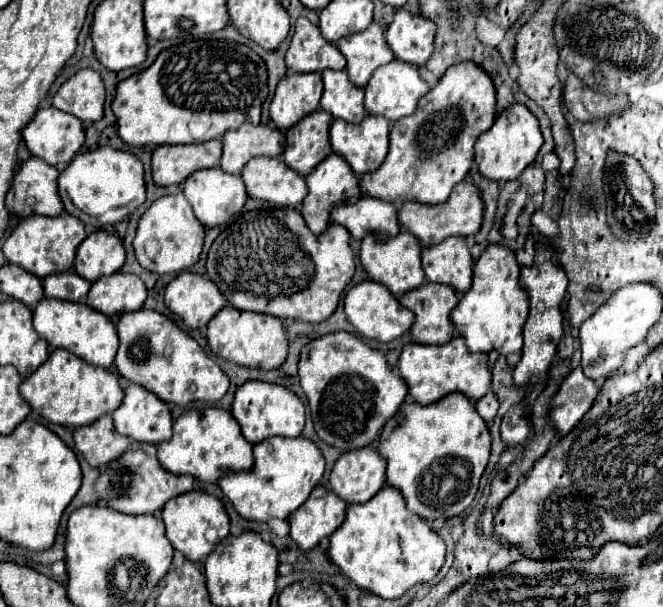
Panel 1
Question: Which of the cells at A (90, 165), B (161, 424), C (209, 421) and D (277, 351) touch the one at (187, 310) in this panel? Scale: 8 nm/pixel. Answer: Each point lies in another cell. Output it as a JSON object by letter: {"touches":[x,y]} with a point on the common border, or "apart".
{"A":"apart","B":"apart","C":"apart","D":{"touches":[214,315]}}

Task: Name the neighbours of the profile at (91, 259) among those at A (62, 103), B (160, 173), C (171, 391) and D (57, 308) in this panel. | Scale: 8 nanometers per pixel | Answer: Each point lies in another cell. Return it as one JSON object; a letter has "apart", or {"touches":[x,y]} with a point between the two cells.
{"A":"apart","B":"apart","C":"apart","D":"apart"}

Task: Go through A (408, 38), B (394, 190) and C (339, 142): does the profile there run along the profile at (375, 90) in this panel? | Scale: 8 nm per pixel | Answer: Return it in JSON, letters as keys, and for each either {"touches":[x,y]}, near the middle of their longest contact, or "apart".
{"A":{"touches":[406,63]},"B":{"touches":[414,110]},"C":{"touches":[380,117]}}

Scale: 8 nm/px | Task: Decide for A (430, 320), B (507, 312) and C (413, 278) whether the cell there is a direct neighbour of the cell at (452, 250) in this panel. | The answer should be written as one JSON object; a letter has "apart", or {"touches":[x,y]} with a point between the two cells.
{"A":{"touches":[445,283]},"B":{"touches":[471,280]},"C":{"touches":[421,265]}}

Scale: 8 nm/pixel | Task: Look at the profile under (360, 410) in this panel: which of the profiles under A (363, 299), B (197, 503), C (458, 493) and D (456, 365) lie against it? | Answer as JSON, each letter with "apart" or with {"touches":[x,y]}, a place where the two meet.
{"A":{"touches":[359,336]},"B":"apart","C":{"touches":[388,419]},"D":{"touches":[402,380]}}

